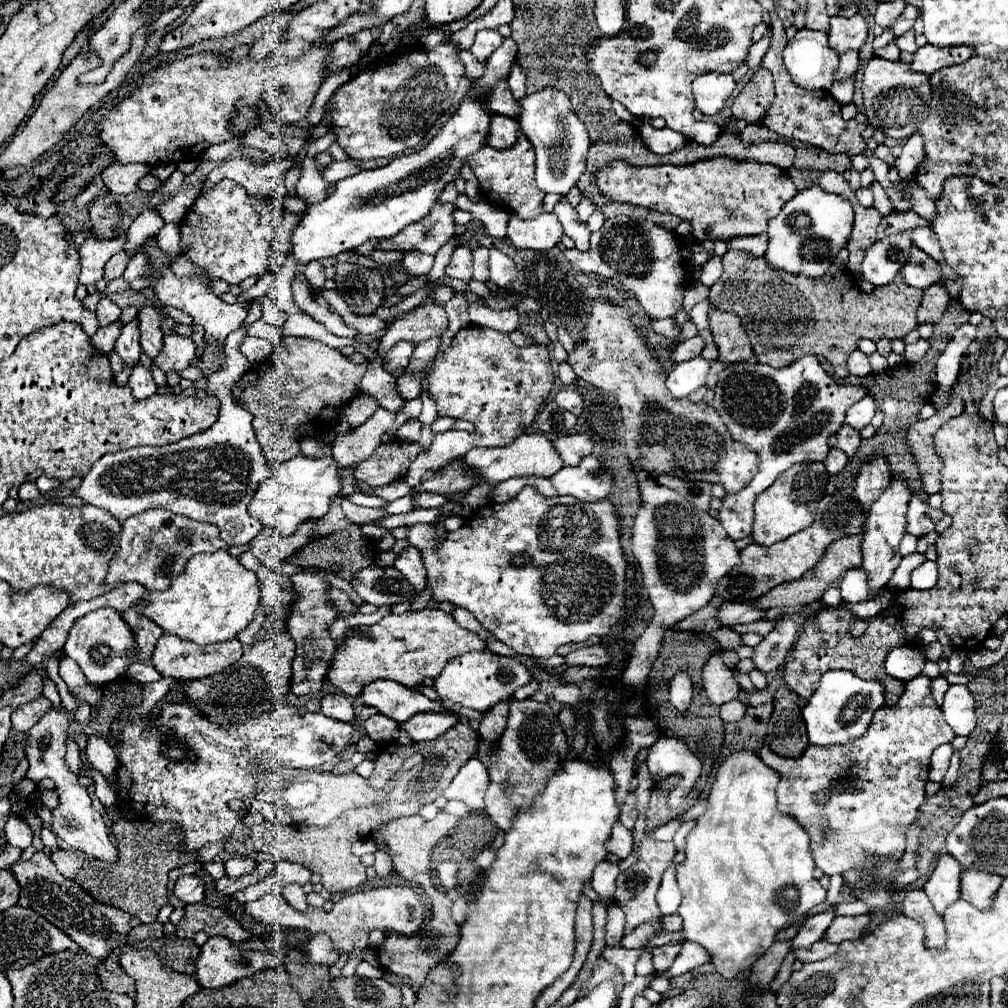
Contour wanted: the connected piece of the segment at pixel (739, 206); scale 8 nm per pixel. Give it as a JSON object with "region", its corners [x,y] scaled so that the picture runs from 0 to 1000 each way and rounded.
{"region":[[[707,156],[676,166],[624,166],[616,160],[610,160],[598,166],[590,176],[594,188],[604,197],[632,201],[686,219],[686,231],[691,239],[721,239],[731,233],[753,233],[759,229],[763,217],[775,209],[779,199],[791,191],[781,170],[769,164],[727,160],[719,156]]]}

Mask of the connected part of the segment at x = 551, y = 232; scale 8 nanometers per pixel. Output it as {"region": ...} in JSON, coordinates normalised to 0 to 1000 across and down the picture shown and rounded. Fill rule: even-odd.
{"region":[[[505,211],[503,235],[511,245],[541,249],[553,243],[559,235],[559,225],[551,211],[537,211],[531,217],[517,217],[515,213]]]}

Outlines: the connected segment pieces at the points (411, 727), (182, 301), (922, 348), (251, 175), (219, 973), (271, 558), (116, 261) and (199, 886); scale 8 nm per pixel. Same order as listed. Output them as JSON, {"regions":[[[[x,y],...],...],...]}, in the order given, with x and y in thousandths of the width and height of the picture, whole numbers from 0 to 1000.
{"regions":[[[[418,707],[410,709],[410,713],[404,713],[396,719],[410,735],[426,735],[434,733],[439,725],[449,721],[455,713],[449,713],[449,709],[434,709],[434,707]]],[[[166,267],[162,271],[162,275],[156,279],[156,283],[152,285],[154,287],[154,293],[156,297],[162,301],[162,303],[170,303],[170,305],[176,305],[180,307],[182,311],[189,313],[191,314],[191,320],[199,322],[203,327],[202,335],[213,342],[213,344],[219,344],[223,334],[233,328],[241,316],[244,315],[246,308],[243,307],[240,301],[233,301],[233,303],[227,303],[227,301],[221,301],[207,285],[205,277],[203,275],[188,275],[188,277],[180,277],[180,275],[174,275],[170,271],[170,267]]],[[[912,336],[910,340],[898,344],[898,356],[900,356],[902,360],[914,358],[920,348],[922,348],[922,338],[920,338],[920,336]]],[[[229,158],[229,160],[221,160],[217,166],[213,166],[201,186],[199,191],[205,191],[211,184],[215,184],[219,178],[231,178],[235,180],[247,193],[253,195],[283,195],[283,172],[287,170],[287,166],[291,164],[291,160],[287,158],[275,158],[275,160],[267,160],[265,164],[251,164],[249,160],[243,158]]],[[[207,930],[205,936],[199,939],[199,945],[195,949],[195,957],[193,957],[193,967],[195,967],[195,975],[201,981],[217,981],[223,977],[233,975],[239,969],[247,969],[257,961],[263,959],[273,959],[275,951],[269,945],[255,945],[255,943],[237,943],[227,932],[223,930]]],[[[305,515],[303,519],[299,519],[299,523],[283,533],[275,527],[271,527],[269,523],[261,523],[259,529],[247,539],[249,541],[249,549],[269,566],[279,568],[279,561],[285,553],[289,553],[291,549],[295,549],[299,543],[303,543],[313,529],[316,515]]],[[[118,249],[116,253],[112,253],[106,261],[104,261],[104,277],[106,279],[110,279],[110,277],[114,277],[114,275],[120,275],[122,273],[122,269],[124,269],[124,265],[126,265],[126,261],[132,257],[132,253],[134,251],[128,251],[128,249]]],[[[180,868],[174,876],[172,882],[174,890],[178,890],[182,896],[199,896],[201,894],[201,886],[203,886],[203,878],[195,868]]]]}

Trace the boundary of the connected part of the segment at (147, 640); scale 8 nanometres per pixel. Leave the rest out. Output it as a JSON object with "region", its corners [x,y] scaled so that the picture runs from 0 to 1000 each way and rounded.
{"region":[[[134,600],[122,608],[124,616],[134,626],[134,634],[138,638],[138,648],[134,656],[146,656],[154,644],[156,634],[162,630],[162,624],[152,616],[148,616],[140,606],[142,606],[142,600]]]}

